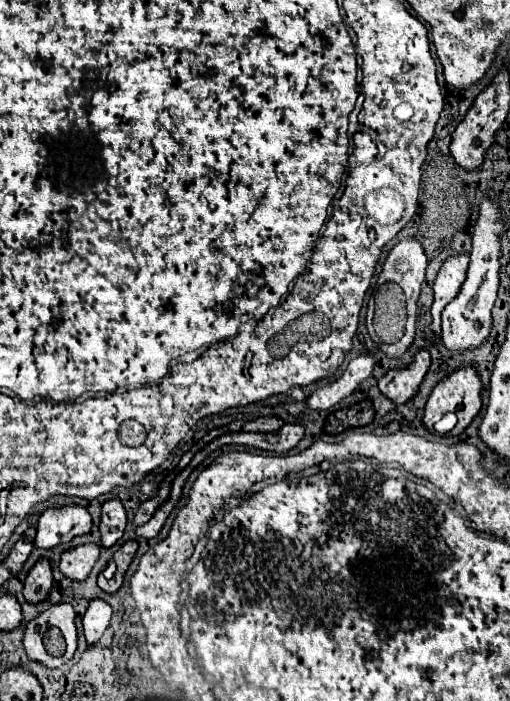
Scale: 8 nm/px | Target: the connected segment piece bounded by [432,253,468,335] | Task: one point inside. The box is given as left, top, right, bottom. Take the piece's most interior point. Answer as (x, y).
(451, 275)

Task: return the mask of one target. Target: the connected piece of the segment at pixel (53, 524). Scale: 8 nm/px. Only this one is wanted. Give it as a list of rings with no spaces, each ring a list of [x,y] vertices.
[[[70,503],[62,507],[48,507],[36,525],[36,547],[50,549],[58,543],[66,543],[76,535],[88,533],[92,527],[90,513],[86,507]]]

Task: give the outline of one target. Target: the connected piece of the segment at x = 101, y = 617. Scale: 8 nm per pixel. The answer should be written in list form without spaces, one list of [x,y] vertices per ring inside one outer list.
[[[104,599],[90,601],[90,605],[84,613],[84,621],[82,621],[88,645],[96,643],[104,635],[108,623],[110,623],[110,617],[112,617],[112,607]]]

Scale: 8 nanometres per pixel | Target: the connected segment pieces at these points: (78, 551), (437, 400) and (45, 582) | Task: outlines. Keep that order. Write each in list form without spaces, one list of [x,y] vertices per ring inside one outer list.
[[[84,543],[74,549],[68,549],[62,553],[60,571],[70,579],[82,581],[92,571],[96,559],[100,557],[100,551],[102,551],[100,543]]]
[[[474,365],[454,369],[450,375],[446,375],[434,387],[424,409],[424,425],[428,427],[428,431],[432,431],[432,425],[444,413],[452,411],[458,417],[458,423],[452,429],[452,435],[462,433],[482,407],[480,391],[482,391],[482,381]]]
[[[38,559],[24,581],[24,597],[30,603],[46,599],[52,587],[52,565],[48,559]]]

